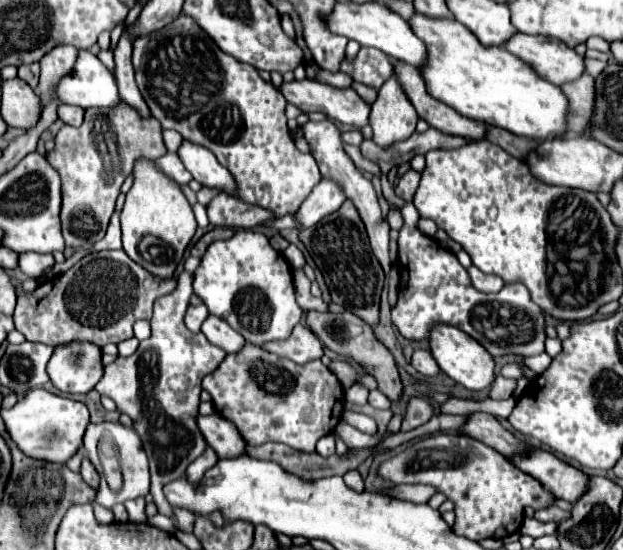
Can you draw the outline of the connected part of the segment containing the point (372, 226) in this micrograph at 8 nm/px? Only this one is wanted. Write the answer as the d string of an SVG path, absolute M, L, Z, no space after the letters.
M325 119L325 121L309 121L305 127L303 127L303 135L311 147L311 155L315 157L317 165L319 165L319 171L321 171L321 177L323 179L331 179L335 183L339 183L339 187L343 189L345 197L349 201L353 201L353 205L357 207L363 223L365 223L365 229L367 229L367 235L369 235L369 241L371 241L371 249L373 253L377 255L379 263L383 265L385 273L389 273L389 223L381 217L381 209L379 209L379 203L377 203L377 195L375 195L375 189L371 185L371 181L367 177L363 177L363 173L353 165L353 161L349 159L349 155L343 151L343 143L341 143L341 133L339 129L335 127L333 121Z

